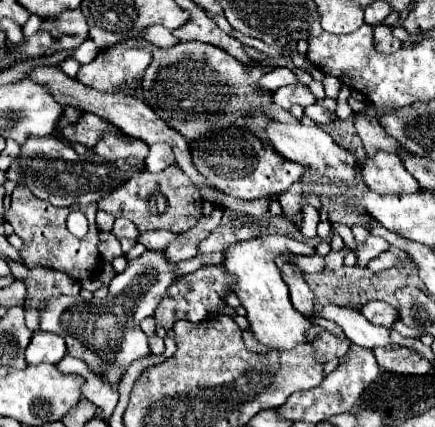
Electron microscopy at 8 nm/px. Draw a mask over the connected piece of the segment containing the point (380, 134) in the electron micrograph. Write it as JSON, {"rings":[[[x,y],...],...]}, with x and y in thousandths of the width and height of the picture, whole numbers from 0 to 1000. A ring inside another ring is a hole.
{"rings":[[[825,262],[821,276],[816,276],[816,300],[821,300],[821,314],[834,328],[848,365],[867,361],[871,351],[922,365],[922,351],[926,351],[922,337],[885,314],[885,304],[876,300],[876,290],[862,272],[844,272],[839,262]]]}

